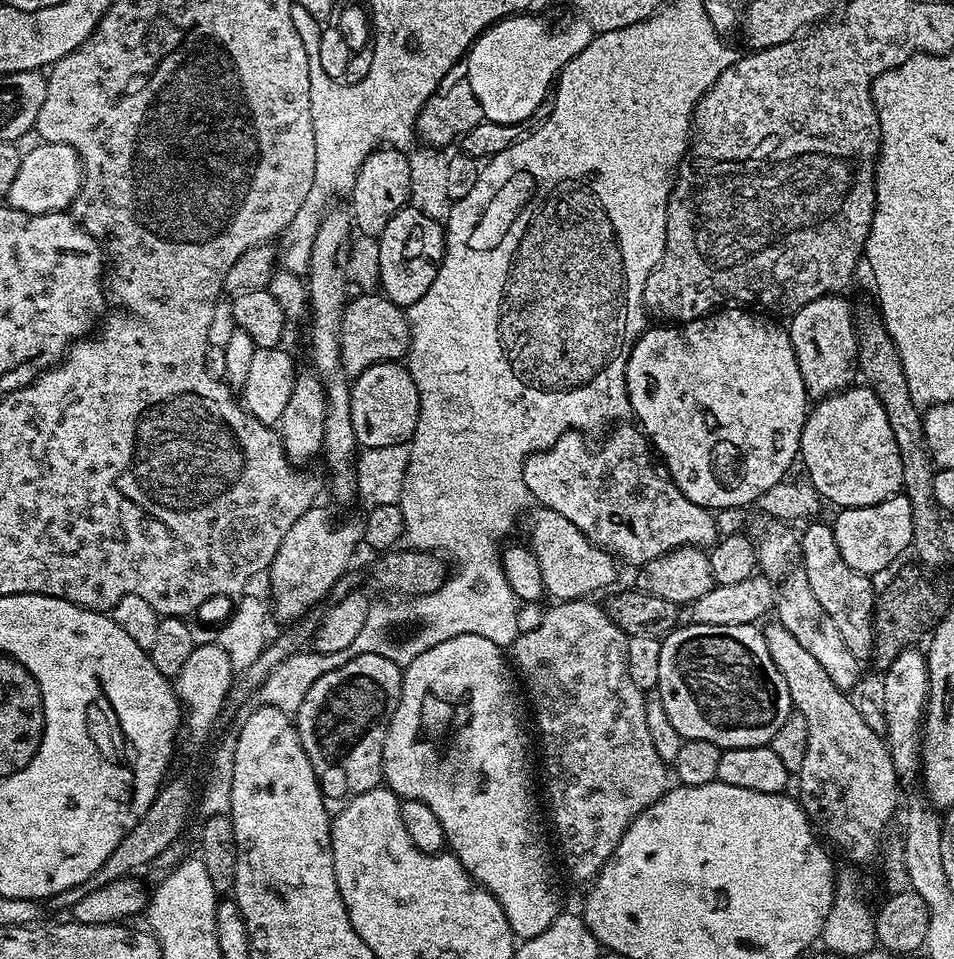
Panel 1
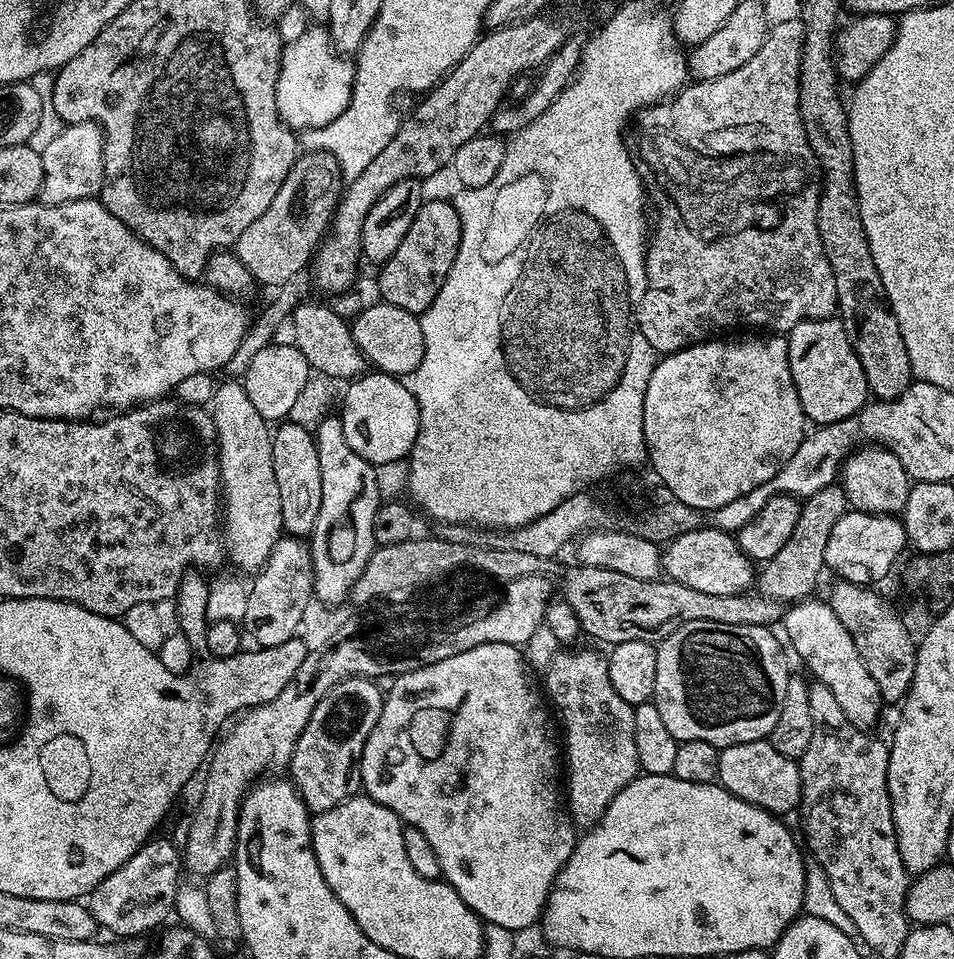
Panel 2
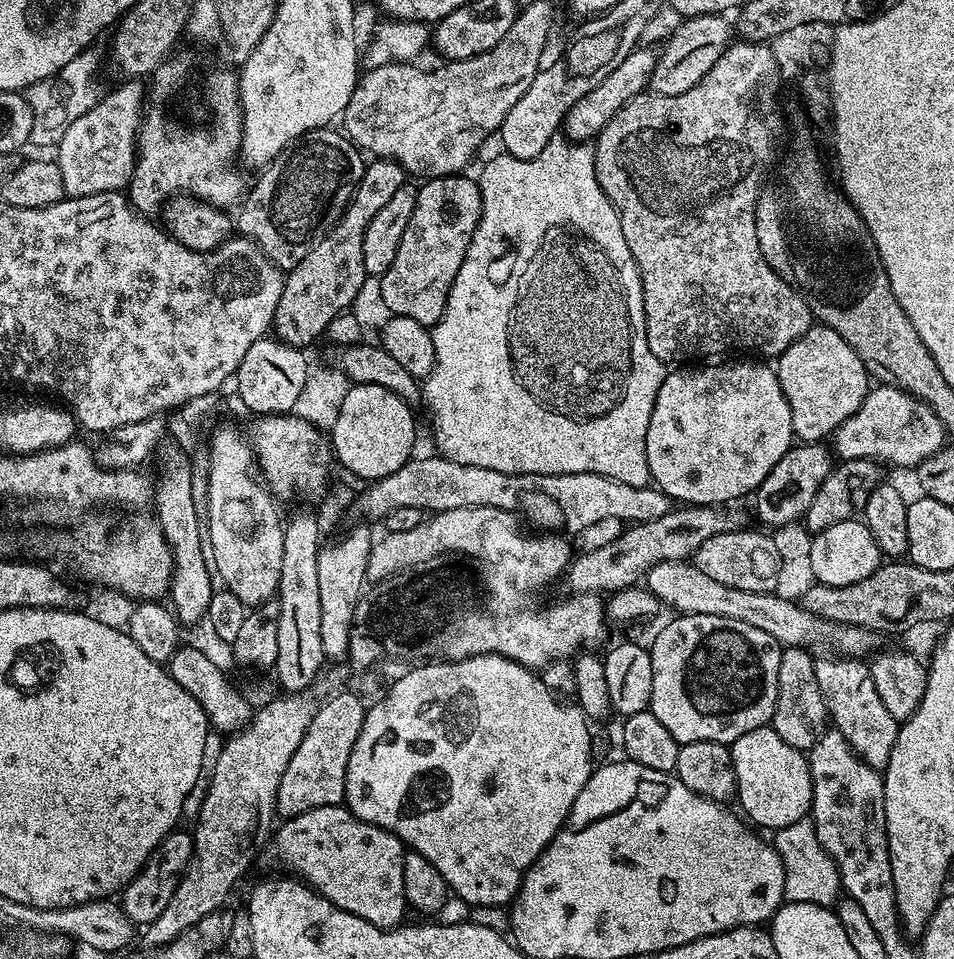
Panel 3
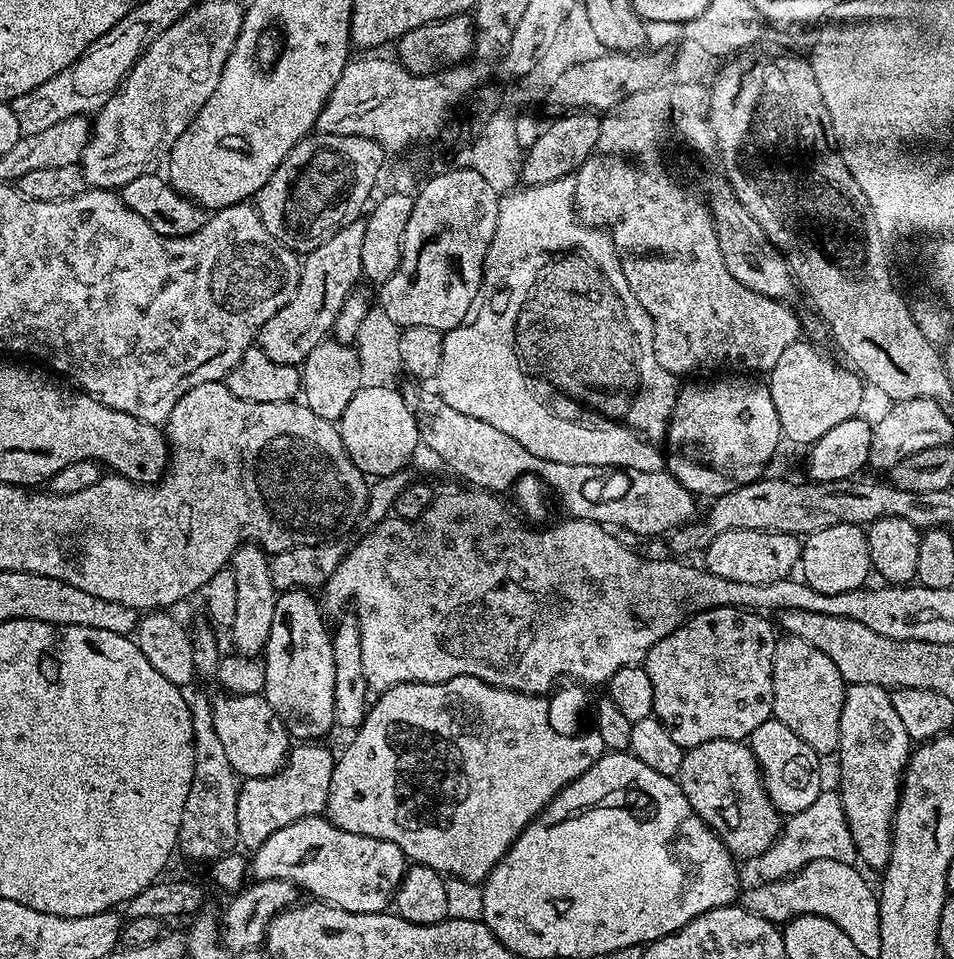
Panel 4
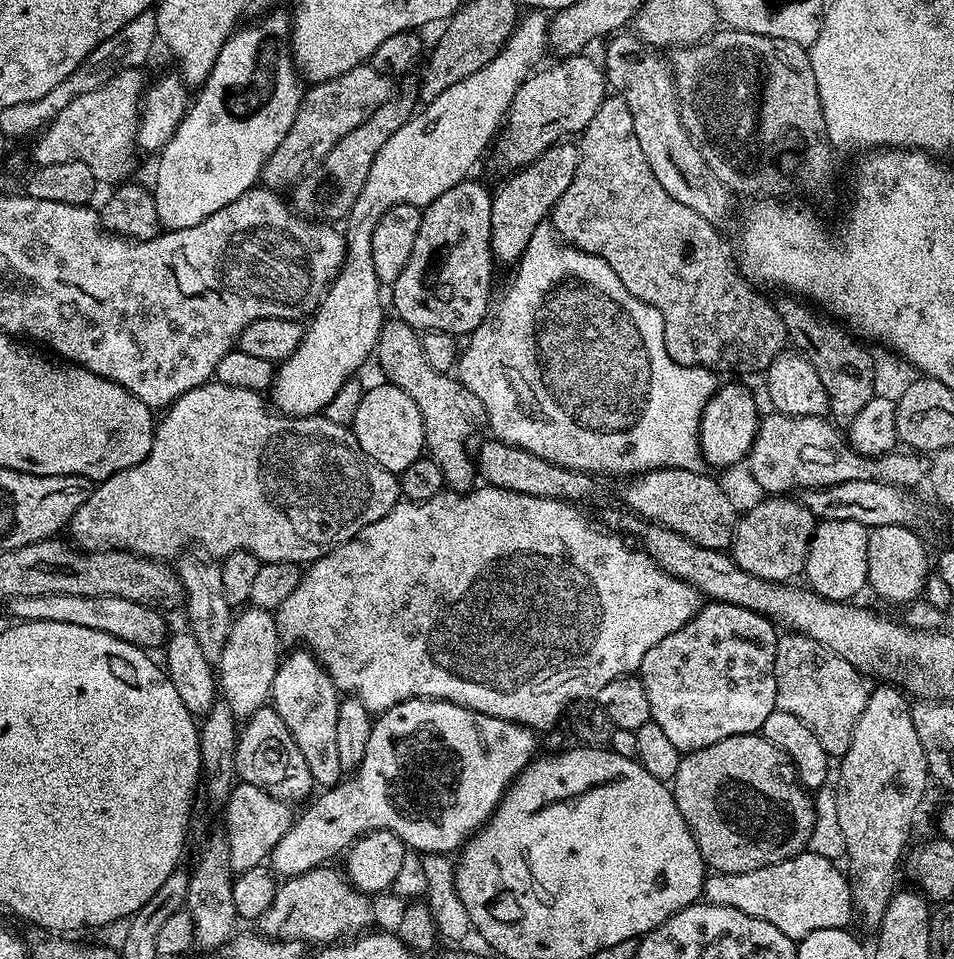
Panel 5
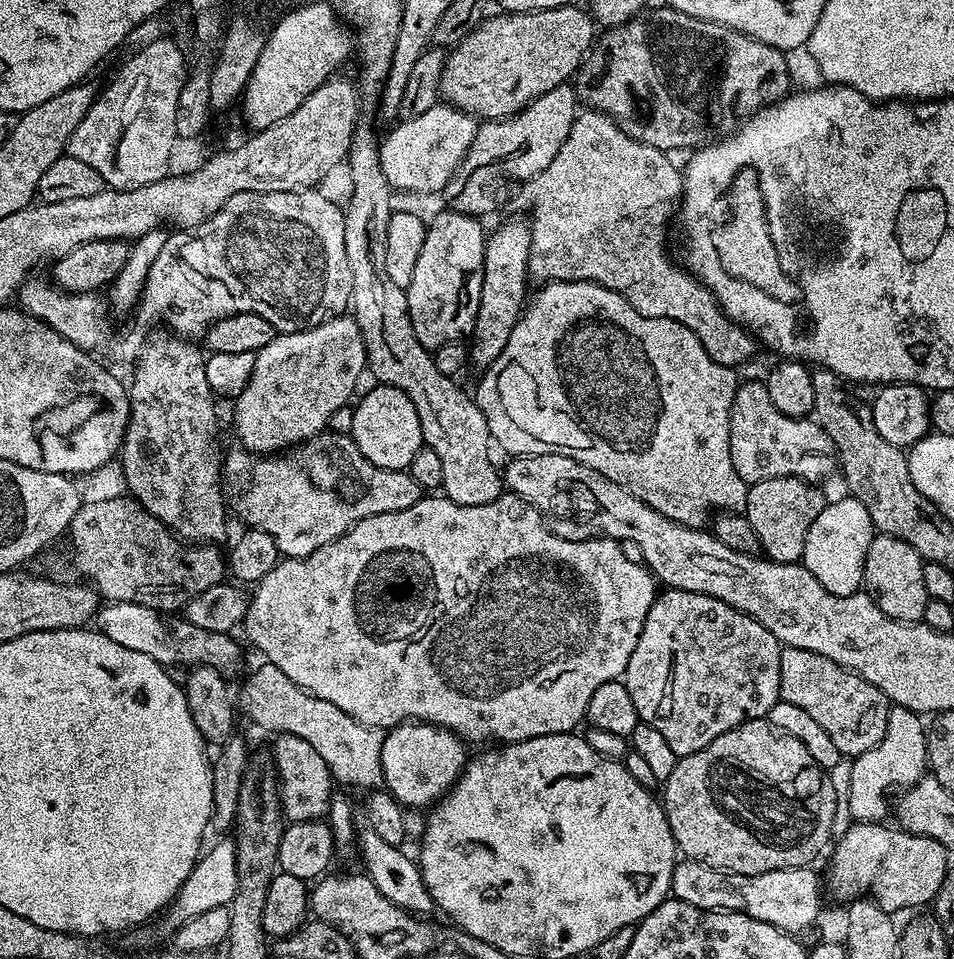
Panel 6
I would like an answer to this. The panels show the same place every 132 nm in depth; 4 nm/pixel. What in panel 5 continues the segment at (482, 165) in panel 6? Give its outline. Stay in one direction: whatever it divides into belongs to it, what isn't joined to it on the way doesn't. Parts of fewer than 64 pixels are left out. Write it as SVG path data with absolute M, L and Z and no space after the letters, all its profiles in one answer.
M577 54L563 57L555 61L554 66L531 73L520 84L506 117L508 132L504 134L502 132L494 146L494 152L496 148L499 160L504 165L510 166L509 169L524 168L535 158L540 157L550 146L572 137L570 135L574 133L574 135L583 133L585 126L594 118L594 114L598 112L598 107L608 95L607 76L604 75L601 65L587 56L586 54Z

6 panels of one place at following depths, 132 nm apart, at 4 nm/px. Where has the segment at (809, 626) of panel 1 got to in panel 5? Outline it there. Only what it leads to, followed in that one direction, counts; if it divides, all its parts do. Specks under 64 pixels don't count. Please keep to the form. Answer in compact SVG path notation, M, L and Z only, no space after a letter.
M873 687L869 691L866 710L854 726L850 750L839 757L840 777L834 780L855 915L871 930L879 929L892 893L897 891L896 868L898 872L912 836L912 819L930 785L926 754L918 742L918 730L914 730L912 704L896 688Z

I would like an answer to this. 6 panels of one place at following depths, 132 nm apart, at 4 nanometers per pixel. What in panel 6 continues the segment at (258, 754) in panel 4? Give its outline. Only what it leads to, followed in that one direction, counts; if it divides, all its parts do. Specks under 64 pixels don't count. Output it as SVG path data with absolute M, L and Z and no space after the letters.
M286 733L277 735L275 739L270 755L280 781L280 805L284 808L285 817L292 824L324 820L332 805L331 794L334 791L330 768L322 760L321 754L302 738Z

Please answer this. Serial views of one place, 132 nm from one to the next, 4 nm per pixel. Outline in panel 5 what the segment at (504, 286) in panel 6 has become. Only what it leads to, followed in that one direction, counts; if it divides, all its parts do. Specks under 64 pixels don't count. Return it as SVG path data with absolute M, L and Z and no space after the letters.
M559 142L550 146L540 157L535 158L524 168L515 169L511 173L512 177L501 186L495 189L492 197L492 213L490 214L490 234L492 235L492 255L497 261L500 260L509 266L515 265L520 257L524 255L526 246L530 246L530 238L534 238L534 230L545 223L551 217L552 207L566 194L566 189L570 187L570 182L574 182L574 174L578 170L580 161L580 149L575 143Z

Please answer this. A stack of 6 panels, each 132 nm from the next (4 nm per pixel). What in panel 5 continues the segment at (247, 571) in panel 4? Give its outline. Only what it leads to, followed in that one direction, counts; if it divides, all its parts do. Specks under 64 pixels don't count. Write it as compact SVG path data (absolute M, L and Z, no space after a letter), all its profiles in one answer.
M248 606L235 615L216 670L222 700L238 720L248 719L267 705L282 654L280 648L282 641L273 613Z

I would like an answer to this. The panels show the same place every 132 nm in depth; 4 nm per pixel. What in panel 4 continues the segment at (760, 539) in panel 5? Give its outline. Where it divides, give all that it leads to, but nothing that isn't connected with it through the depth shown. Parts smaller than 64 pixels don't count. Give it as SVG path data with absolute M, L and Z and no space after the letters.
M726 530L726 534L718 534L708 547L703 549L703 567L718 578L726 578L730 582L754 582L765 584L787 580L793 575L800 562L802 540L799 536L791 536L785 532L763 532L762 530Z

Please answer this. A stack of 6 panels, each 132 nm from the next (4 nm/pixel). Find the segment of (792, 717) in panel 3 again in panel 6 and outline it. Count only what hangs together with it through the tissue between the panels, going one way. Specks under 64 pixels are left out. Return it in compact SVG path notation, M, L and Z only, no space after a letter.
M781 647L780 699L806 710L806 714L811 714L822 725L822 730L830 734L834 746L838 746L841 757L844 758L861 756L863 752L870 750L870 746L878 746L878 742L882 742L882 734L886 734L886 718L890 707L886 694L882 694L878 686L866 682L866 678L862 678L856 672L843 668L830 658L822 658L822 654L814 654L810 650Z

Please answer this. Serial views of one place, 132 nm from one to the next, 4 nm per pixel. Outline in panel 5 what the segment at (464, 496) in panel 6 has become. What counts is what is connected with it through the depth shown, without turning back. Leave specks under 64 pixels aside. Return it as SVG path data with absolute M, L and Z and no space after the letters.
M388 318L376 343L375 359L380 359L383 379L401 388L418 406L424 423L424 442L427 455L434 461L444 475L445 485L454 492L467 492L477 483L478 473L473 449L468 443L488 428L486 406L478 398L475 388L468 388L455 375L439 372L426 362L422 354L421 333L411 328L402 318Z

